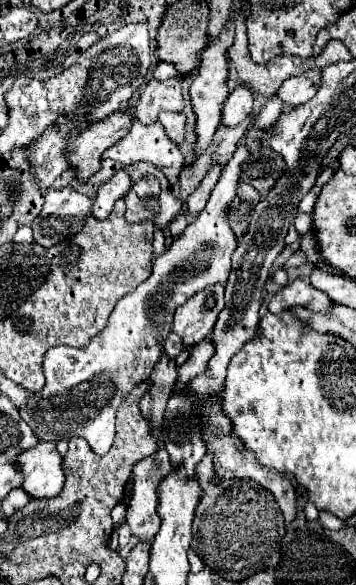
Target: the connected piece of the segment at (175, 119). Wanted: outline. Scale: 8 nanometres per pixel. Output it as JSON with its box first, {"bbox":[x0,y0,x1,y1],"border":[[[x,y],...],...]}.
{"bbox":[158,113,184,143],"border":[[[160,113],[158,121],[164,125],[166,135],[174,143],[182,143],[184,141],[184,115],[182,113]]]}

